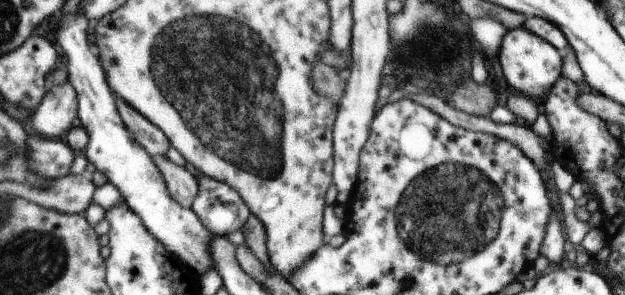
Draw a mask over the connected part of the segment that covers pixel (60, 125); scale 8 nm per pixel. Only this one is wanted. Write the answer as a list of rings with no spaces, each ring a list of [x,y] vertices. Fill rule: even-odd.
[[[67,80],[49,90],[29,120],[34,134],[52,140],[70,131],[76,118],[79,118],[78,94]]]

